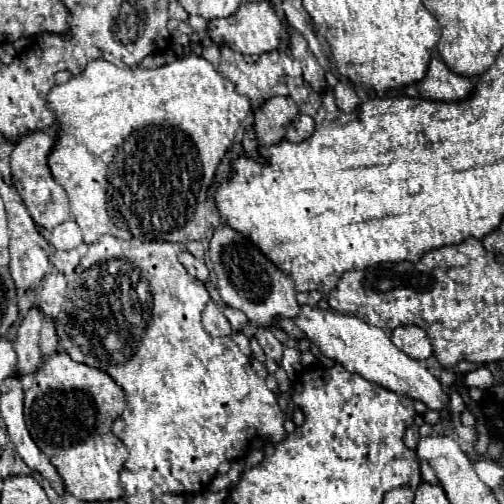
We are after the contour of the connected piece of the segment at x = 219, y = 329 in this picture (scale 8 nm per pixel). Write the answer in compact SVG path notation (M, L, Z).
M212 301L206 305L206 309L202 313L202 323L204 323L204 329L212 337L230 337L232 335L232 327L226 321L222 309L218 305L214 305Z

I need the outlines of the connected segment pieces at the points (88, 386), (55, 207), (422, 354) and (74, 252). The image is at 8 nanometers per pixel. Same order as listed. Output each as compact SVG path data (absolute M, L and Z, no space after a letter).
M66 351L50 355L44 365L34 373L34 403L26 413L26 423L32 439L48 453L52 465L62 477L64 489L72 493L78 501L118 501L122 497L122 487L118 473L124 469L128 451L124 443L110 431L110 425L124 411L124 391L122 387L104 371L76 363Z
M34 131L34 133L20 137L14 143L14 149L10 155L12 183L14 183L16 191L20 193L24 205L28 207L28 211L30 211L30 215L32 215L32 219L40 231L50 231L56 225L70 219L70 205L68 205L66 193L64 193L62 185L52 177L52 173L46 165L46 157L48 157L52 145L54 145L54 139L48 133Z
M402 325L392 331L392 343L412 359L424 361L433 355L432 345L424 329L416 325Z
M70 249L70 251L54 251L52 253L52 265L68 275L70 271L74 271L74 267L80 263L80 257L82 257L82 251L80 249Z

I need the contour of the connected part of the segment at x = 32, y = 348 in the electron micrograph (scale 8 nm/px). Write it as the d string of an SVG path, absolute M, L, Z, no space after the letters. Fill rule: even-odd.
M32 307L18 327L18 337L14 341L14 351L18 355L18 363L16 363L18 373L36 371L36 367L44 359L42 351L38 349L38 345L40 345L38 337L40 337L44 319L46 319L44 313L38 307Z

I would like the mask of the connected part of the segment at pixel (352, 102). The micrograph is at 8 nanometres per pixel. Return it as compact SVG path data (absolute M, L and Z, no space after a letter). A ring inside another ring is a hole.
M338 81L338 83L332 87L332 95L334 95L334 99L336 99L338 109L344 111L344 113L352 113L352 111L360 105L360 99L358 99L358 95L356 95L356 91L354 91L354 85L350 85L350 83Z

